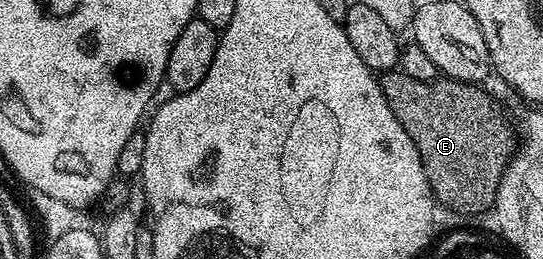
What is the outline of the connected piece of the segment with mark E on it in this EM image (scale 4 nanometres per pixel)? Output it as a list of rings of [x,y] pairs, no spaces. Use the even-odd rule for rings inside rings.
[[[400,68],[385,71],[380,81],[392,114],[420,152],[435,201],[468,214],[489,211],[494,205],[503,173],[516,149],[516,134],[503,110],[495,108],[491,98],[482,90],[483,87],[471,82],[456,81],[445,76],[439,76],[431,82],[415,80]]]

